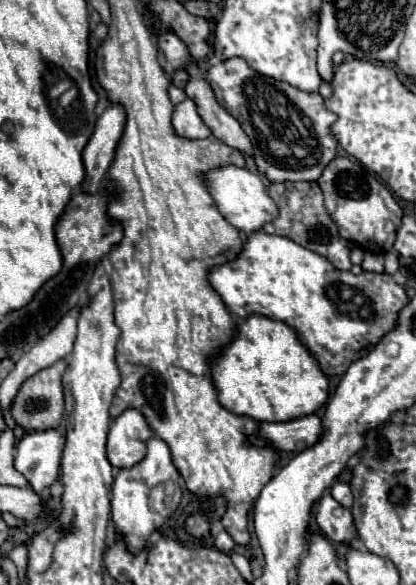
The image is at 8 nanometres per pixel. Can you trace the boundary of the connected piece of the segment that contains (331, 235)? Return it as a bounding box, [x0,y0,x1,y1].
[263,181,351,271]

